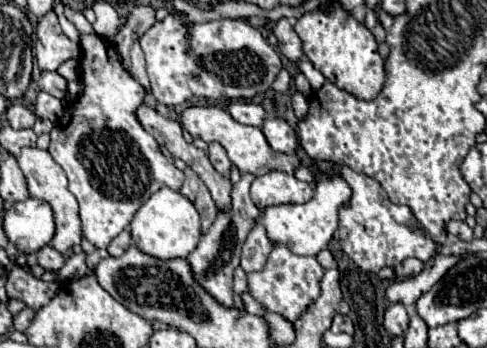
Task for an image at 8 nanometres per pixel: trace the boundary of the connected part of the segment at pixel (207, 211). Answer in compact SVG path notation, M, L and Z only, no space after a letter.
M190 166L184 170L184 176L186 176L186 180L184 180L180 192L186 198L190 198L194 202L194 206L198 208L200 220L202 220L202 232L206 232L216 218L216 204L208 192L208 188L202 184L200 176L194 174L194 170Z

